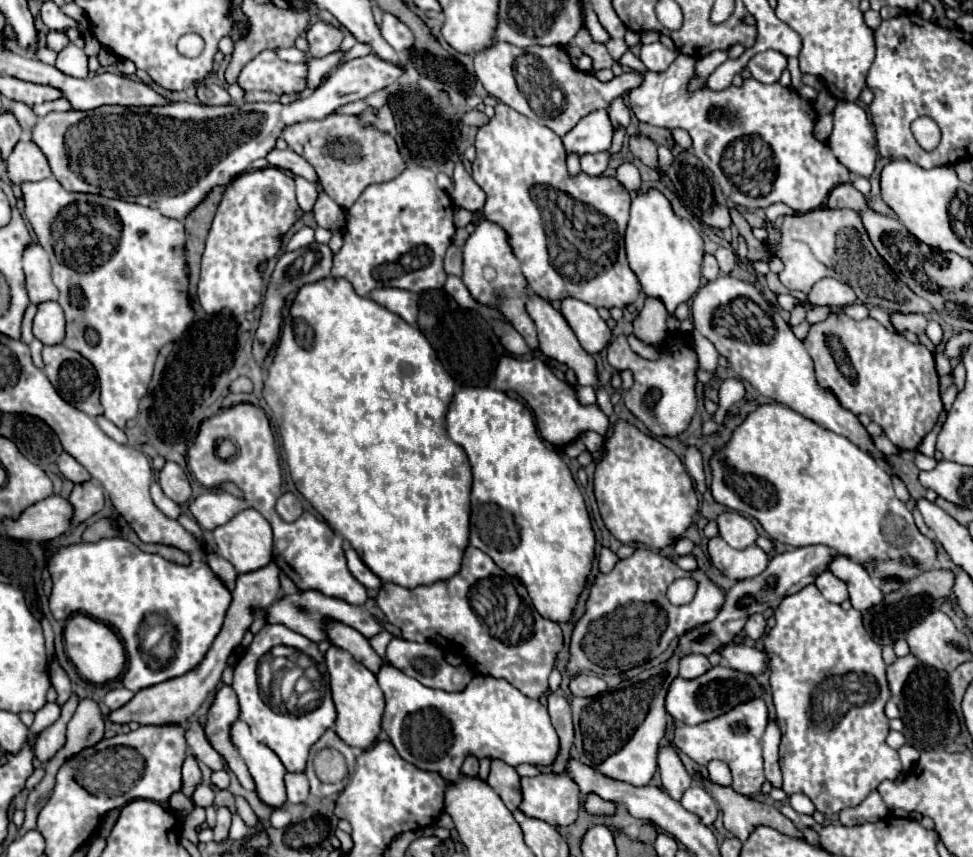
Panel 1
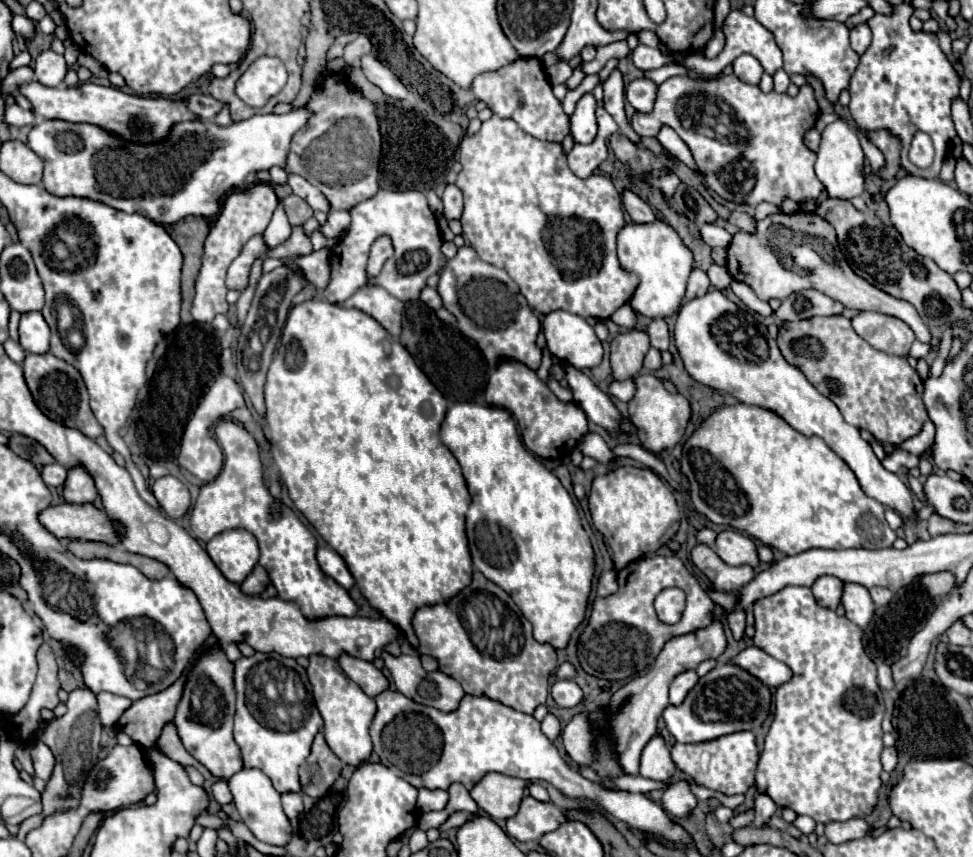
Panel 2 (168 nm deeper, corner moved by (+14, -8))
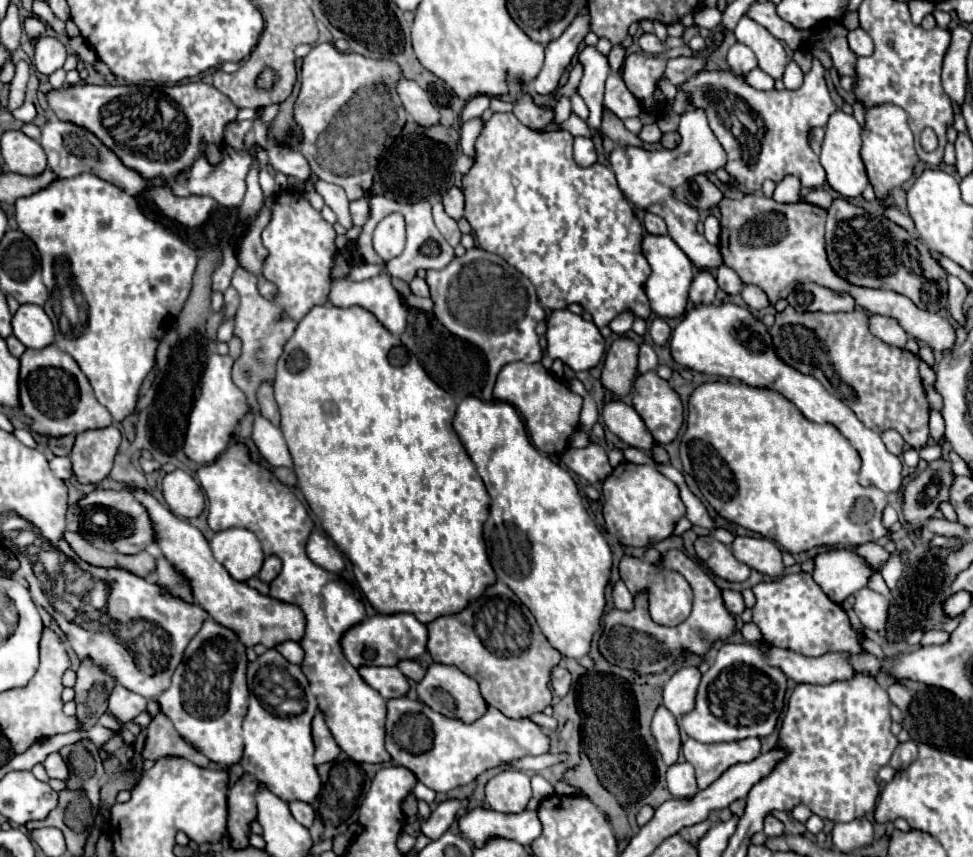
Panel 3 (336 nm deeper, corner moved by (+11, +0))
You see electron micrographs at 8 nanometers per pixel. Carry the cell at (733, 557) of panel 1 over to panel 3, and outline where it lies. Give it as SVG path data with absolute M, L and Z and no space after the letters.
M699 536L695 540L695 552L715 576L725 578L729 582L745 582L751 574L751 568L739 562L731 554L731 550L713 536Z

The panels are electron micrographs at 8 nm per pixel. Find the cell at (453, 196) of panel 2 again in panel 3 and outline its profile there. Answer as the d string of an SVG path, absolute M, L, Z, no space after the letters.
M451 186L447 190L447 194L443 196L443 206L445 206L445 212L453 220L459 220L463 216L463 192L461 192L461 188Z

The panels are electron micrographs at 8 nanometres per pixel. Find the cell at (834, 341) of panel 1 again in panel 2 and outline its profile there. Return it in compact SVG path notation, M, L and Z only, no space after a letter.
M812 316L800 322L784 322L778 332L778 348L786 362L800 368L810 384L838 406L848 424L868 430L884 444L888 454L894 452L894 444L920 434L924 422L928 420L928 412L922 404L922 380L918 372L908 364L906 358L890 356L872 348L854 332L850 318L846 316Z

